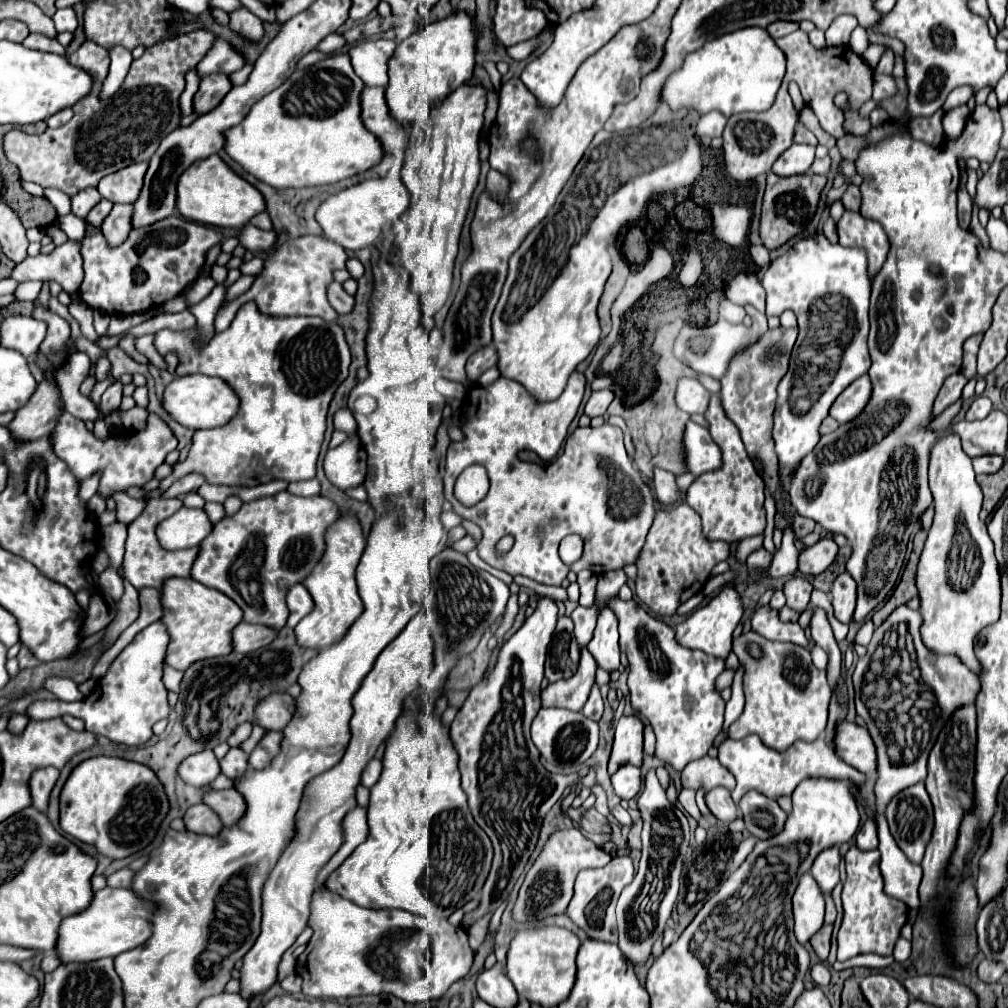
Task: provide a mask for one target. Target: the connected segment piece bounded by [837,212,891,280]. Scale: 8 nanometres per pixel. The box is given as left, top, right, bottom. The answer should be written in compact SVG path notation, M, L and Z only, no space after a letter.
M845 212L837 224L837 232L841 246L861 248L867 252L867 272L873 280L873 276L877 276L891 250L891 242L883 226L857 212Z

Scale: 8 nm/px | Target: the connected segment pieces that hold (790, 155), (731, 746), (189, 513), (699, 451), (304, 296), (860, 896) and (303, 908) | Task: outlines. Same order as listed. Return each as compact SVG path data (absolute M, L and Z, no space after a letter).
M793 144L779 156L779 160L773 164L773 172L777 176L795 176L795 174L807 174L811 164L815 160L815 148L805 144Z
M755 734L745 736L741 740L727 738L719 746L719 762L723 766L727 766L729 772L737 780L737 786L731 794L735 802L739 802L739 798L749 790L757 790L773 800L779 796L789 796L789 794L793 794L797 784L803 782L805 778L831 778L831 780L851 778L851 780L859 782L861 788L865 786L865 776L859 770L851 768L849 764L843 764L843 760L831 748L827 748L827 742L823 740L823 736L815 742L795 742L785 752L767 748Z
M183 506L157 526L157 538L165 550L183 550L197 546L211 532L211 528L213 526L205 510Z
M691 420L687 422L685 428L685 448L687 448L687 466L691 474L699 476L723 466L721 450L713 442L709 430Z
M299 236L291 242L279 244L275 252L265 260L263 272L257 276L255 284L235 300L229 300L219 306L215 314L215 330L225 330L231 320L235 318L235 312L247 302L255 300L259 310L263 314L275 314L275 316L319 316L323 320L335 320L337 312L329 306L325 288L333 280L331 272L337 268L345 268L347 254L345 250L323 238L323 236Z
M851 846L845 854L847 882L843 886L843 924L839 930L839 950L837 960L845 962L853 956L875 952L879 956L891 956L895 942L901 936L901 928L907 922L907 906L901 900L889 898L883 892L883 878L879 870L879 852L863 852L857 846Z
M415 616L403 632L387 644L387 648L377 656L371 672L363 678L359 690L355 692L353 704L353 718L349 722L351 740L345 750L345 756L339 764L331 770L319 774L311 780L305 788L299 812L295 816L295 834L287 840L283 854L279 856L277 864L269 872L265 886L263 886L263 920L261 920L261 934L255 946L243 958L241 968L241 996L253 998L259 992L271 988L277 980L277 964L283 952L297 940L297 936L305 930L309 918L309 904L311 894L317 884L319 870L331 860L331 856L343 844L343 820L345 816L357 806L357 786L361 784L361 774L367 768L369 760L375 756L377 748L387 740L391 734L397 716L403 710L403 700L417 688L419 674L423 666L431 664L431 660L423 658L423 650L433 648L433 640L423 624L423 616Z

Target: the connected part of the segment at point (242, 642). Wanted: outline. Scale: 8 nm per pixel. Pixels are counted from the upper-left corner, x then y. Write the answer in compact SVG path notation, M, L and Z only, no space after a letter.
M241 622L239 628L233 632L233 650L235 652L253 652L267 644L271 644L277 638L275 628L267 628L263 624L247 624Z

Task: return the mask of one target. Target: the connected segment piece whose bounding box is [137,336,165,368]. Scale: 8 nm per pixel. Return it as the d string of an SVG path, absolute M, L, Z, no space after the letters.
M141 336L141 338L137 338L137 350L139 350L141 354L145 354L145 356L151 360L151 364L155 364L155 366L159 366L159 368L165 368L163 356L155 350L153 338L155 338L155 336Z

